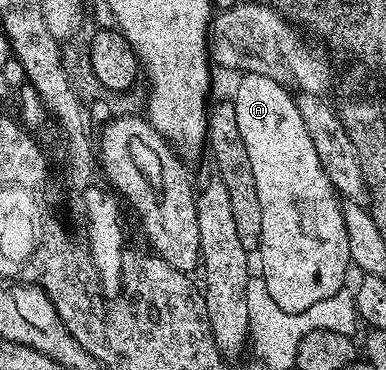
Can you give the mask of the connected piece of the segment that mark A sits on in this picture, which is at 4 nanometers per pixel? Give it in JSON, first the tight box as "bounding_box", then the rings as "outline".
{"bounding_box":[232,73,352,313],"outline":[[[246,73],[239,79],[242,80],[239,81],[238,88],[235,89],[234,96],[232,96],[232,102],[236,109],[236,125],[240,129],[240,138],[244,141],[244,146],[248,148],[248,162],[252,164],[252,173],[256,176],[256,197],[260,197],[260,214],[264,220],[260,224],[260,241],[257,249],[257,254],[262,255],[260,277],[265,281],[272,301],[276,301],[276,305],[280,305],[280,309],[284,309],[288,313],[300,313],[304,309],[309,309],[311,305],[316,305],[320,301],[332,297],[337,291],[341,291],[347,286],[346,270],[351,270],[352,264],[348,249],[348,229],[344,229],[343,200],[334,190],[328,173],[324,173],[324,165],[320,165],[320,157],[316,155],[316,145],[312,145],[312,137],[308,137],[308,125],[304,125],[304,117],[300,115],[298,100],[293,94],[290,96],[291,88],[286,83],[277,83],[275,79],[267,75]]]}

